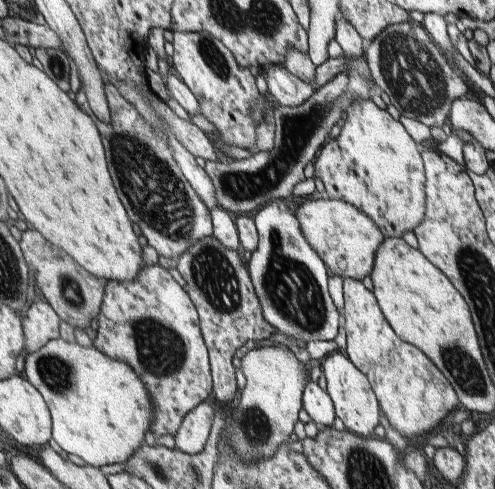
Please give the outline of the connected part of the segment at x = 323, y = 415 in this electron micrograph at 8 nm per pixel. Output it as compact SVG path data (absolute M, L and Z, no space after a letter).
M312 380L308 381L307 390L304 391L304 410L318 426L333 426L335 408L332 399L318 383Z

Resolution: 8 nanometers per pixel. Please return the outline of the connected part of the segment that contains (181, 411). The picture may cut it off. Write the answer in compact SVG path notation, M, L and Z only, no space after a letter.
M144 265L134 280L107 282L102 308L98 316L98 329L93 346L107 357L128 363L147 386L154 400L154 424L150 431L158 438L164 434L173 437L182 427L183 420L200 403L208 400L214 393L214 380L211 376L211 362L208 362L208 350L200 334L201 322L198 322L198 309L184 288L170 275L170 272L158 265Z

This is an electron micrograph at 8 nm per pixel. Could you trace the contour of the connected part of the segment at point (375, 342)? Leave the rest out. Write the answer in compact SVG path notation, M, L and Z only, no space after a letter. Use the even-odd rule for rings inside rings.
M343 278L345 298L344 320L347 332L346 352L352 364L367 375L379 396L380 408L389 423L404 438L418 438L444 424L456 414L461 403L450 381L423 351L404 341L391 327L379 307L375 293L368 290L362 281Z

